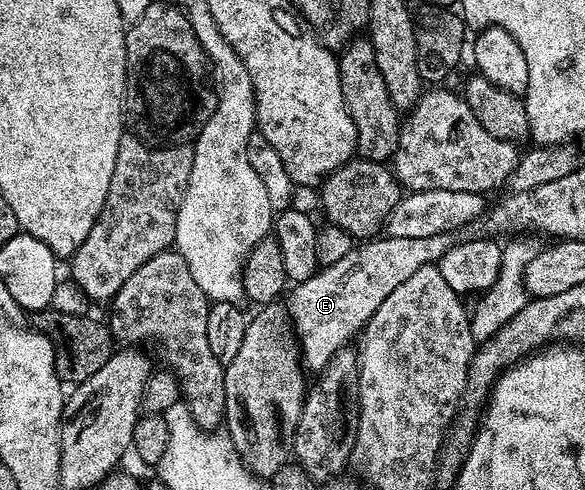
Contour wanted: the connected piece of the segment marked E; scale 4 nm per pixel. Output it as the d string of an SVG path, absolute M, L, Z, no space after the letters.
M457 233L426 235L420 239L378 235L354 244L343 259L318 268L311 279L296 282L292 286L293 294L292 289L288 294L287 308L304 364L313 371L324 369L338 350L346 348L349 340L364 330L371 315L379 311L379 303L383 303L399 283L407 283L415 271L440 262L442 255L455 247L458 240Z

